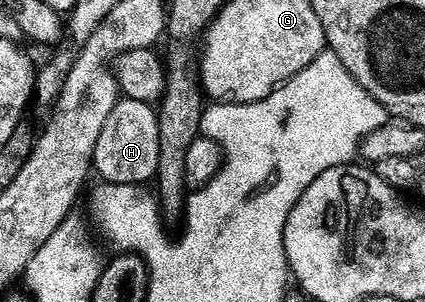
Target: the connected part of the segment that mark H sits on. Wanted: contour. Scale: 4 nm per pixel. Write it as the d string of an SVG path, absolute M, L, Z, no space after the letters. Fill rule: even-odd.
M121 97L108 114L96 141L93 169L110 183L143 185L157 175L159 166L159 122L151 103Z

